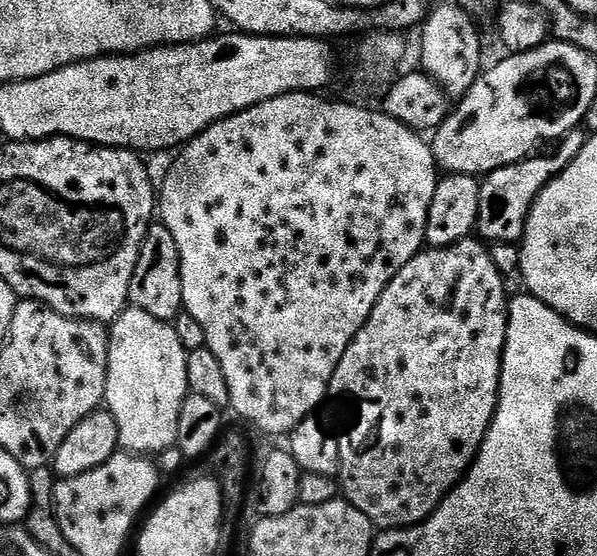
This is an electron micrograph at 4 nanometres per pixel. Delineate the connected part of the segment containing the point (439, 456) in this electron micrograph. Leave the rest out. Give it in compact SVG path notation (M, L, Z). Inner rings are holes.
M467 238L447 248L427 247L419 252L412 258L412 262L408 262L408 266L404 266L404 270L400 270L400 274L396 274L396 278L392 278L384 294L380 294L368 322L358 331L348 350L344 350L344 358L340 358L340 366L336 366L329 395L332 400L334 396L334 404L338 407L336 420L340 425L338 428L340 492L349 504L356 506L356 510L360 510L360 514L367 516L375 529L411 528L414 524L427 520L442 505L442 499L462 481L471 464L478 457L480 446L490 429L494 411L498 409L498 387L502 377L502 355L506 345L510 313L502 272L494 265L493 258L486 251L488 248L485 243Z

